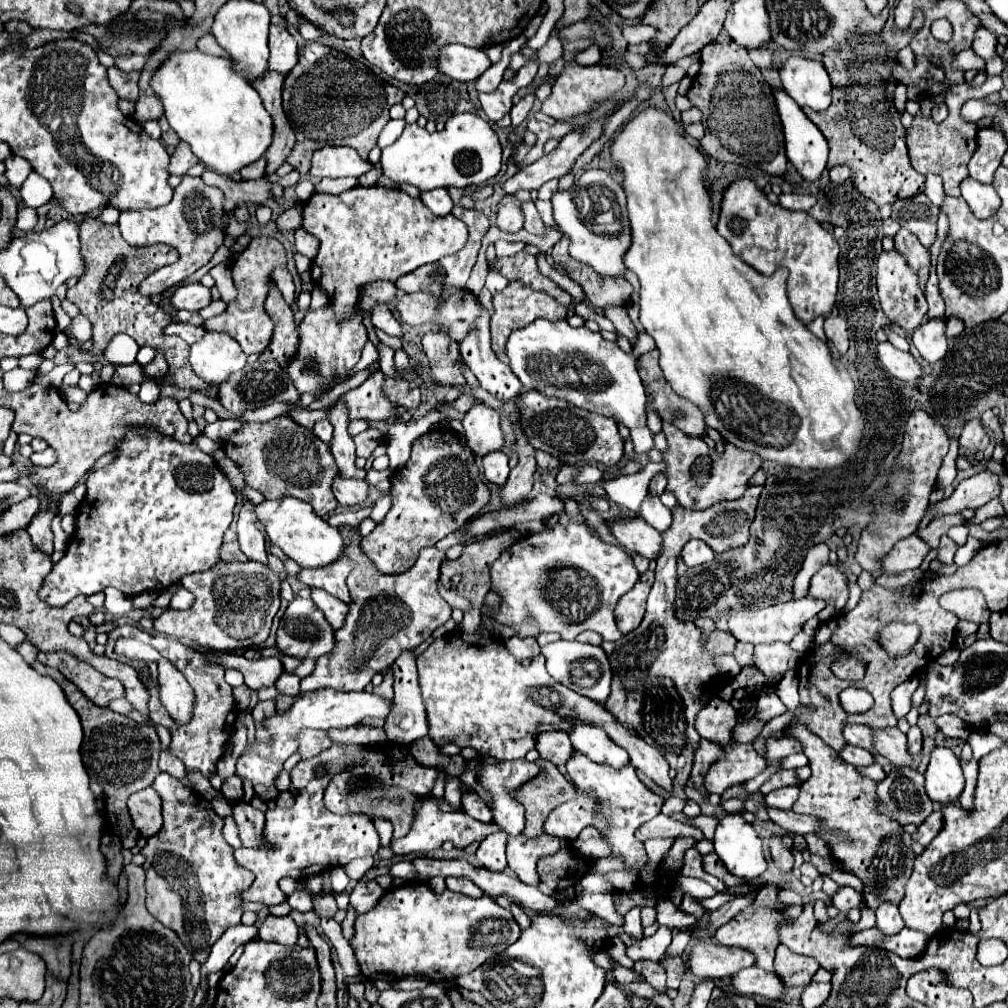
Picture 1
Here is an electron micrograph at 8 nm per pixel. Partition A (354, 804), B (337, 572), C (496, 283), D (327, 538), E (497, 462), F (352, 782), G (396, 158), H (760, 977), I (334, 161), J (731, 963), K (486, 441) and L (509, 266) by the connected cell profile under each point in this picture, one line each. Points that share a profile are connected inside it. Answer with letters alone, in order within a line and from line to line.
A F
B
C
D
E
G
H
I
J
K
L

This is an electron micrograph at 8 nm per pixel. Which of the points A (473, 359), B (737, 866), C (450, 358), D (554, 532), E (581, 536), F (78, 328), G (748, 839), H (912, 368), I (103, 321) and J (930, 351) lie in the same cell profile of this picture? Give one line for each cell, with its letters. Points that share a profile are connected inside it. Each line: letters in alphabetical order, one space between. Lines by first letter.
A
B G
C
D E
F
H
I
J

